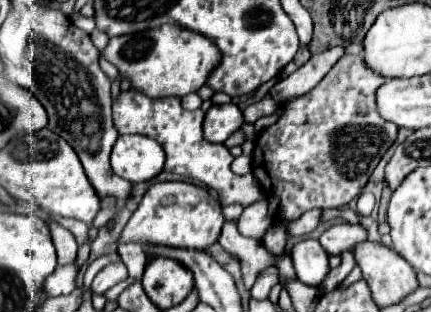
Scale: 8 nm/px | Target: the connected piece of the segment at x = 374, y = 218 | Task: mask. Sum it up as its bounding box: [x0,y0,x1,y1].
[360,206,381,242]

